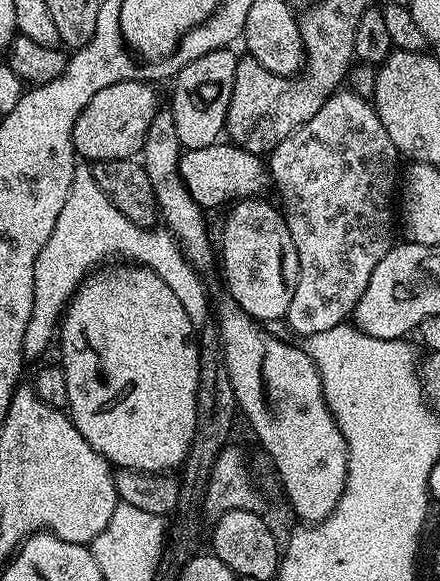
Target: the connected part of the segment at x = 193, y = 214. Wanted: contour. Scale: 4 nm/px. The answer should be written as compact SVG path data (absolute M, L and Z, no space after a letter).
M160 110L155 120L149 125L149 133L143 142L141 162L148 174L149 181L155 190L158 203L158 214L179 242L179 248L185 253L185 257L196 267L200 273L207 273L211 266L217 263L217 247L211 244L211 235L207 232L207 219L204 208L189 193L187 184L183 182L183 176L179 173L179 160L185 148L177 137L177 125L173 125L170 110Z

